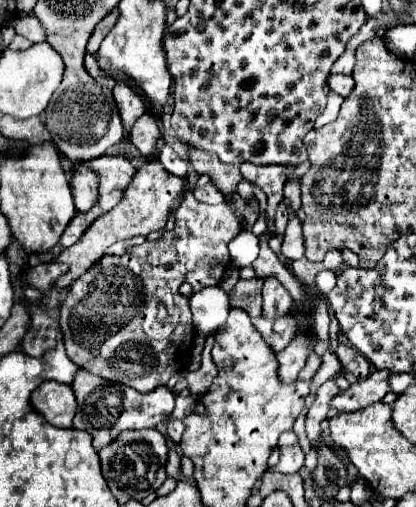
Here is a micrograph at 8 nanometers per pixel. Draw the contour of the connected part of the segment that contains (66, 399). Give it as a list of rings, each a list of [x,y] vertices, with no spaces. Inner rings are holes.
[[[43,381],[31,393],[33,409],[53,427],[63,427],[63,429],[71,427],[75,415],[75,403],[77,401],[73,389],[57,381]]]

